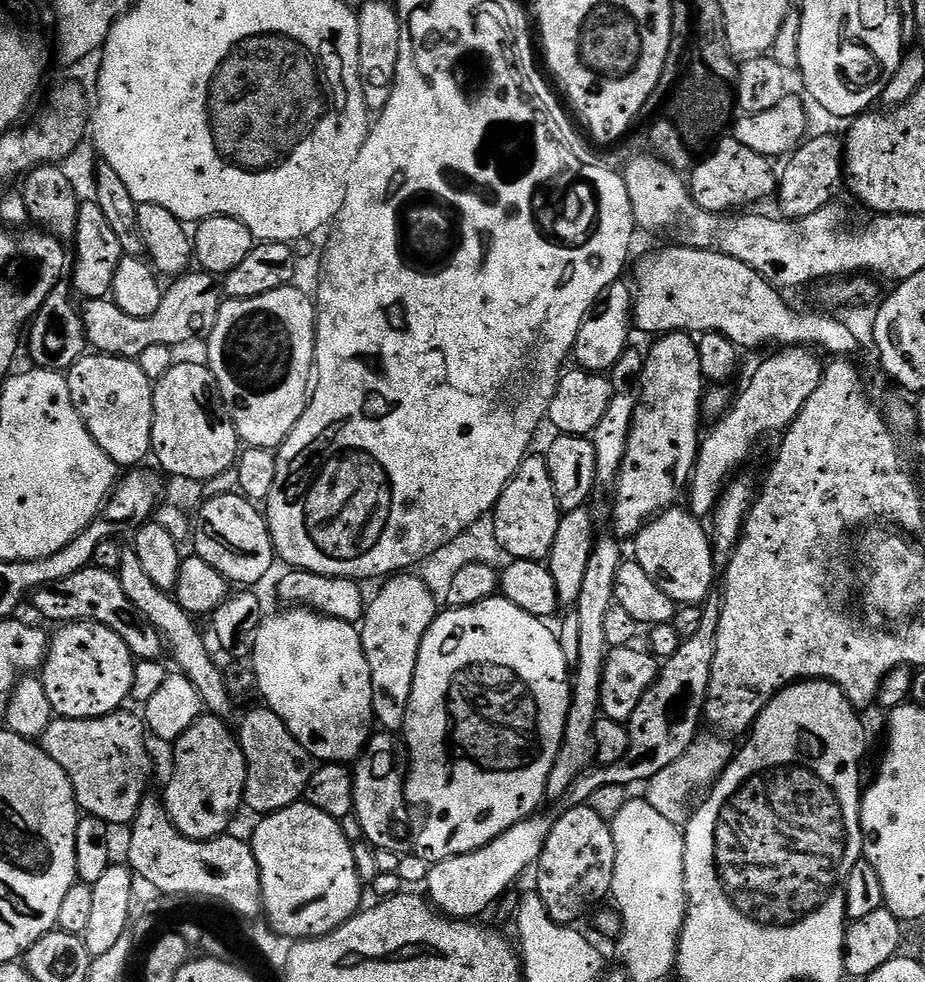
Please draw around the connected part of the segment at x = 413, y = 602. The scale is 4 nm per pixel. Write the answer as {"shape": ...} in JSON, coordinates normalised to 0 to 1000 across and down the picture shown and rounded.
{"shape":[[[450,585],[425,586],[412,598],[411,604],[397,612],[388,642],[396,674],[400,674],[402,731],[416,745],[431,746],[439,735],[443,703],[448,703],[452,662],[461,642],[474,626],[471,615],[472,608],[468,607],[461,593]]]}

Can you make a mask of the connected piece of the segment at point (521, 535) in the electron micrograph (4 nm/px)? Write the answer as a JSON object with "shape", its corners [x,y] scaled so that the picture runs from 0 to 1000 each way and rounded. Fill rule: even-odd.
{"shape":[[[572,462],[566,465],[554,484],[554,490],[543,499],[531,524],[534,527],[534,541],[538,543],[538,552],[554,570],[591,571],[599,554],[599,544],[603,544],[608,522],[599,503],[592,470],[587,463]]]}

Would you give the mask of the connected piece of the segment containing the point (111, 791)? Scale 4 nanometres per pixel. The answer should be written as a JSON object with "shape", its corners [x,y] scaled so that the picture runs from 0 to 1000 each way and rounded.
{"shape":[[[138,724],[120,725],[105,733],[61,731],[45,751],[48,767],[71,784],[88,828],[110,833],[118,841],[142,840],[158,810],[156,797],[164,786],[155,732]]]}

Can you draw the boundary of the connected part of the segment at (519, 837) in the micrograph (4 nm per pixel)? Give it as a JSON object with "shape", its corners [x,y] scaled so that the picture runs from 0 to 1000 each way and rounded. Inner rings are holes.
{"shape":[[[772,597],[757,617],[759,630],[754,645],[736,653],[730,666],[715,677],[708,696],[695,708],[679,734],[678,764],[674,772],[666,777],[646,780],[628,787],[614,808],[604,812],[602,823],[581,826],[564,837],[557,838],[525,862],[508,870],[480,875],[464,885],[459,900],[461,910],[464,920],[477,932],[485,936],[514,936],[515,932],[530,924],[566,886],[572,887],[584,875],[586,862],[589,860],[590,853],[599,843],[599,837],[606,832],[608,827],[635,818],[639,809],[655,799],[681,802],[688,796],[699,797],[711,788],[711,785],[724,780],[724,776],[732,775],[748,759],[755,749],[752,741],[759,735],[761,713],[765,708],[766,688],[771,678],[782,612],[782,598]]]}

